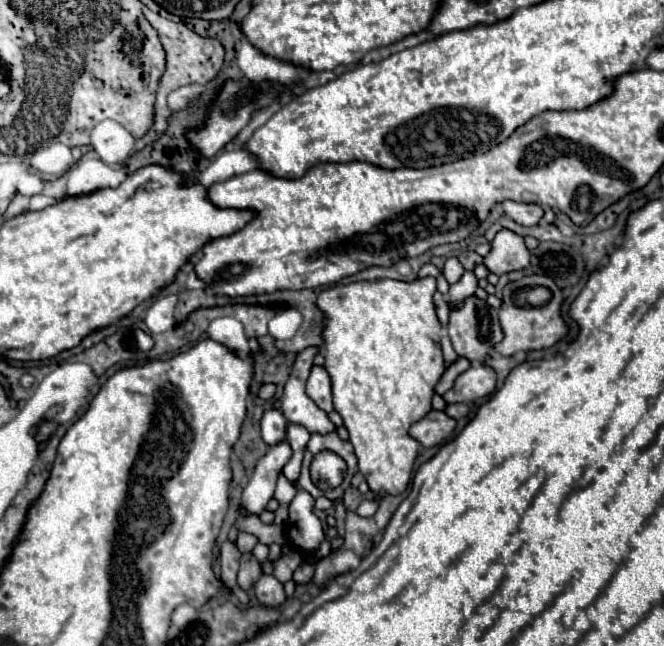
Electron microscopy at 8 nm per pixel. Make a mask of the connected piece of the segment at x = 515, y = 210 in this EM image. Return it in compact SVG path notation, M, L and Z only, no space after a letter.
M504 201L504 203L502 203L502 209L504 209L504 213L506 213L508 217L512 217L516 223L526 225L526 227L536 225L536 223L542 219L542 215L544 215L542 207L540 207L540 205L536 205L536 203Z

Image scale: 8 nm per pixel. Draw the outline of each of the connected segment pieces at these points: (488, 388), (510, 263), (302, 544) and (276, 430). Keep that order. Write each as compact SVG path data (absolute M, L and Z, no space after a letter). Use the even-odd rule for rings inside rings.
M488 365L470 367L468 371L460 373L452 385L444 393L446 403L472 403L476 399L488 397L496 387L496 373Z
M500 229L490 243L490 253L484 257L484 265L496 275L526 269L530 265L530 251L520 235L510 229Z
M298 491L290 503L288 515L288 539L302 551L314 551L324 541L324 529L314 513L314 497L306 491Z
M276 409L264 411L264 415L260 419L260 435L266 441L266 445L278 445L280 441L284 441L286 425L288 425L288 421L280 411L276 411Z

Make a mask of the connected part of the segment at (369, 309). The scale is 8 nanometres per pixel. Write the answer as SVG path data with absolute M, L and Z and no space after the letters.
M424 277L414 281L376 279L356 281L348 285L336 285L324 289L318 295L318 309L326 315L326 327L322 329L324 341L324 369L332 371L332 393L334 410L343 419L350 433L358 459L358 469L364 473L374 493L386 491L390 495L404 493L410 477L414 459L418 455L418 441L408 435L408 429L422 419L430 409L434 385L444 373L444 359L440 351L440 321L432 303L436 291L436 279Z

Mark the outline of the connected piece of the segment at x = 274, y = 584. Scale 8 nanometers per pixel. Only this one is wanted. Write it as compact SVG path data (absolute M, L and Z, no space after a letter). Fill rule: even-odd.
M262 575L254 583L254 595L258 597L258 601L262 605L272 605L272 607L284 603L284 599L286 599L282 583L276 577L272 577L272 575Z

